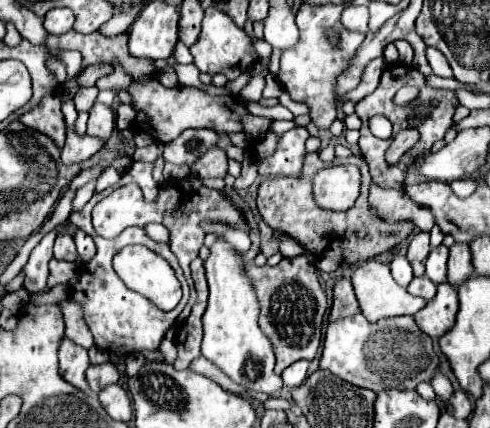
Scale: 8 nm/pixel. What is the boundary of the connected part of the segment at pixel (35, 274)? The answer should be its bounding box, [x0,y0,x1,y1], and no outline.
[24,229,58,293]

